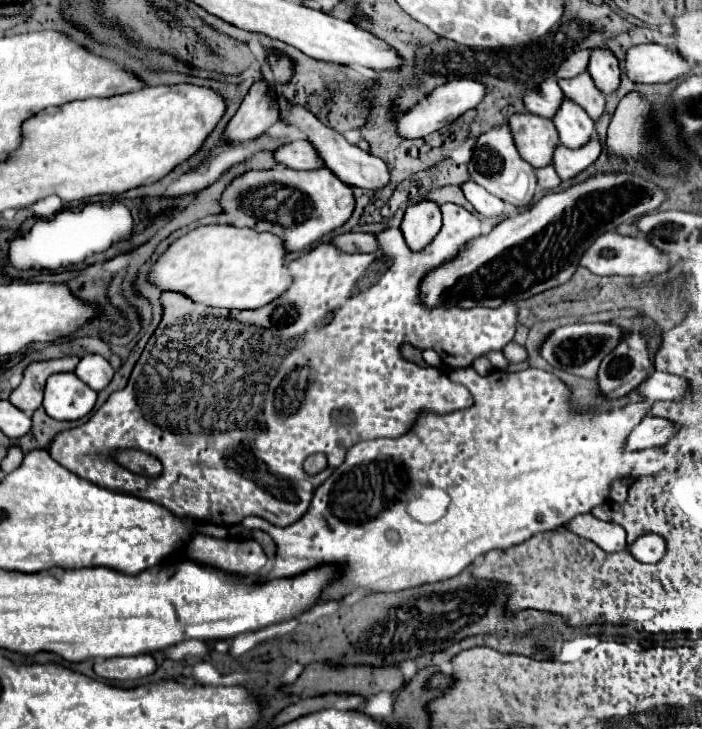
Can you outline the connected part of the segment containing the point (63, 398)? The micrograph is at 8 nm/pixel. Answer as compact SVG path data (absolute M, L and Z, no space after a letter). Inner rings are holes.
M63 372L49 376L43 408L55 420L79 420L93 410L95 400L95 390L85 386L73 372Z

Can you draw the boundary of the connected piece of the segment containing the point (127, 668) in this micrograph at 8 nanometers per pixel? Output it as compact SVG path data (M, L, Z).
M139 654L131 658L109 658L109 660L97 660L93 664L93 670L97 676L105 680L139 680L143 676L149 676L157 670L157 664L153 656Z

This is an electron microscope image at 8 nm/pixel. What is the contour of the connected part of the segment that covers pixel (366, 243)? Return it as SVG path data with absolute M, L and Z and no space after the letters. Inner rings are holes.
M339 234L331 240L335 248L341 248L341 252L373 252L377 248L375 236L373 234Z

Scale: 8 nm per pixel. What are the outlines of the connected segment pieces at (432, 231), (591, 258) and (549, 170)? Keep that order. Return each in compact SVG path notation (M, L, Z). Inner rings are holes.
M421 200L405 210L401 232L411 250L425 248L441 228L441 210L431 200Z
M605 232L601 236L597 236L597 240L593 240L593 246L589 246L581 260L581 266L585 266L587 270L591 270L597 276L637 276L643 278L647 274L657 276L669 270L669 256L659 252L657 248L653 248L651 242L647 242L645 238L633 238L633 236L621 236L617 232Z
M545 166L545 168L537 168L537 184L545 190L553 190L561 184L561 180L553 166Z

